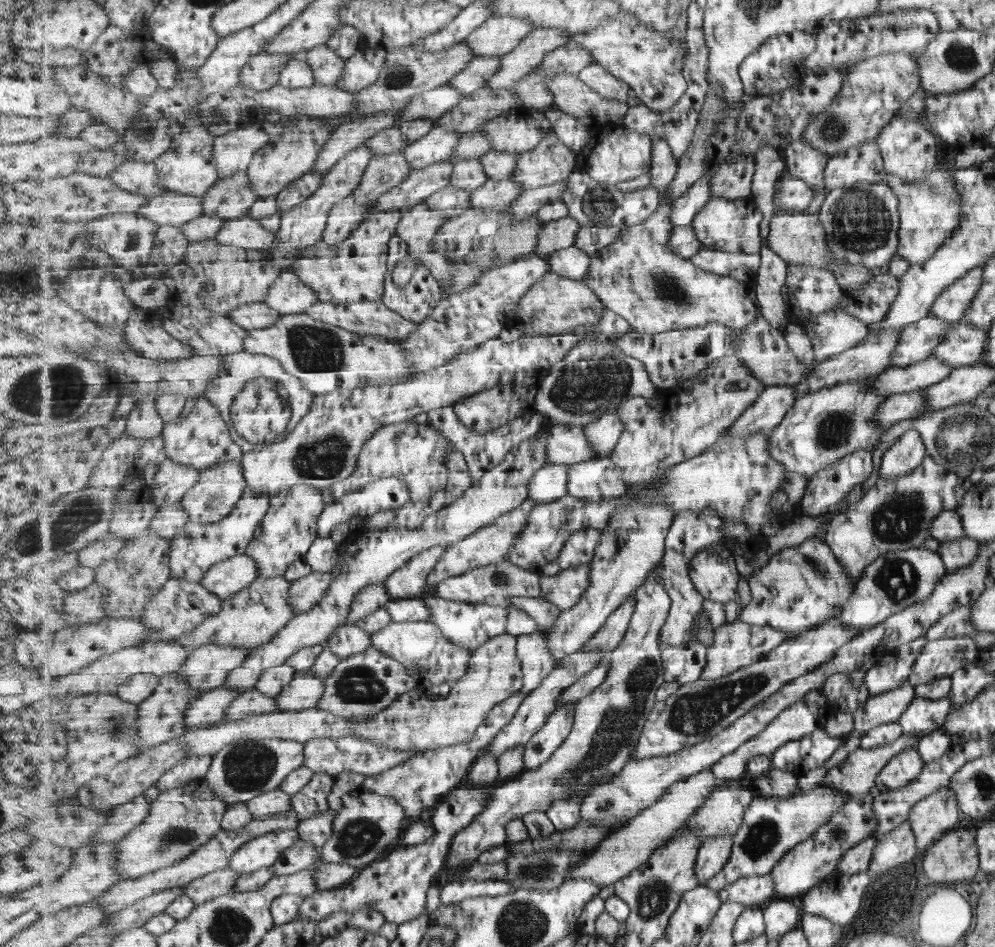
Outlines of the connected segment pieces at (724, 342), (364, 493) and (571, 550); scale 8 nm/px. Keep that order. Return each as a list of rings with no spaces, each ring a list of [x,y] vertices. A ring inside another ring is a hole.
[[[713,322],[705,327],[673,330],[657,334],[639,333],[631,329],[623,339],[621,347],[633,358],[643,361],[650,379],[660,390],[673,389],[700,372],[707,370],[716,358],[723,358],[733,352],[733,330]]]
[[[397,477],[379,479],[359,492],[343,495],[336,503],[324,508],[319,521],[321,537],[329,537],[333,527],[347,523],[353,517],[370,518],[378,512],[401,508],[410,501],[408,484]]]
[[[587,527],[575,531],[567,538],[566,545],[561,549],[557,560],[544,565],[541,575],[555,576],[572,566],[592,562],[601,539],[602,530],[599,529]]]

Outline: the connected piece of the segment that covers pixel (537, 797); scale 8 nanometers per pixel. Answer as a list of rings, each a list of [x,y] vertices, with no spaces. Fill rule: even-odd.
[[[652,572],[646,578],[646,583],[642,584],[635,592],[637,604],[633,613],[629,630],[623,637],[621,644],[609,655],[611,667],[609,675],[604,684],[598,687],[592,694],[585,696],[576,705],[575,726],[567,740],[555,751],[555,754],[536,769],[524,770],[518,777],[501,783],[497,788],[489,790],[491,802],[475,817],[475,820],[456,834],[452,841],[450,855],[448,856],[445,872],[455,874],[460,868],[478,860],[479,856],[493,847],[503,846],[508,842],[506,828],[509,822],[515,819],[522,819],[525,815],[533,812],[547,813],[555,801],[575,799],[573,791],[575,788],[584,788],[588,784],[594,784],[609,774],[616,775],[624,770],[625,765],[632,759],[632,754],[636,751],[643,729],[649,721],[651,711],[656,706],[656,695],[659,688],[665,681],[664,658],[662,648],[659,648],[659,632],[665,626],[665,620],[671,610],[671,598],[668,589],[664,587],[663,581],[657,574]]]

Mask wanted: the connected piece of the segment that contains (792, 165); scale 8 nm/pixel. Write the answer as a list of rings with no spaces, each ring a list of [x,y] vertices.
[[[793,141],[783,151],[783,158],[787,164],[787,171],[807,184],[817,193],[815,201],[806,209],[803,214],[820,213],[823,208],[823,202],[828,196],[827,187],[825,187],[825,167],[827,166],[828,154],[807,141]]]

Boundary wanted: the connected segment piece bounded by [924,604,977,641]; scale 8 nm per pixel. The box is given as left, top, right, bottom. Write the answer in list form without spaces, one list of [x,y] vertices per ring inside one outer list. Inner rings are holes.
[[[967,604],[944,614],[938,621],[926,630],[924,634],[927,641],[937,638],[955,638],[956,636],[973,635],[977,630],[970,623],[972,606]]]

